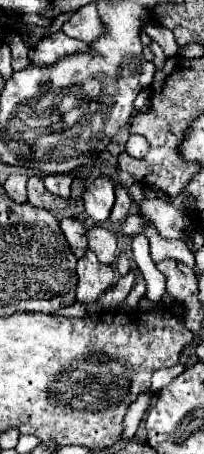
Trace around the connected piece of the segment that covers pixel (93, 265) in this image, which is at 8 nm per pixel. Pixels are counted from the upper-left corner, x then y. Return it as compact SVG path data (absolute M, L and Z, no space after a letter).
M88 250L84 258L78 260L78 290L76 290L76 300L82 304L96 302L110 286L114 286L116 272L110 264L98 262L96 254Z

